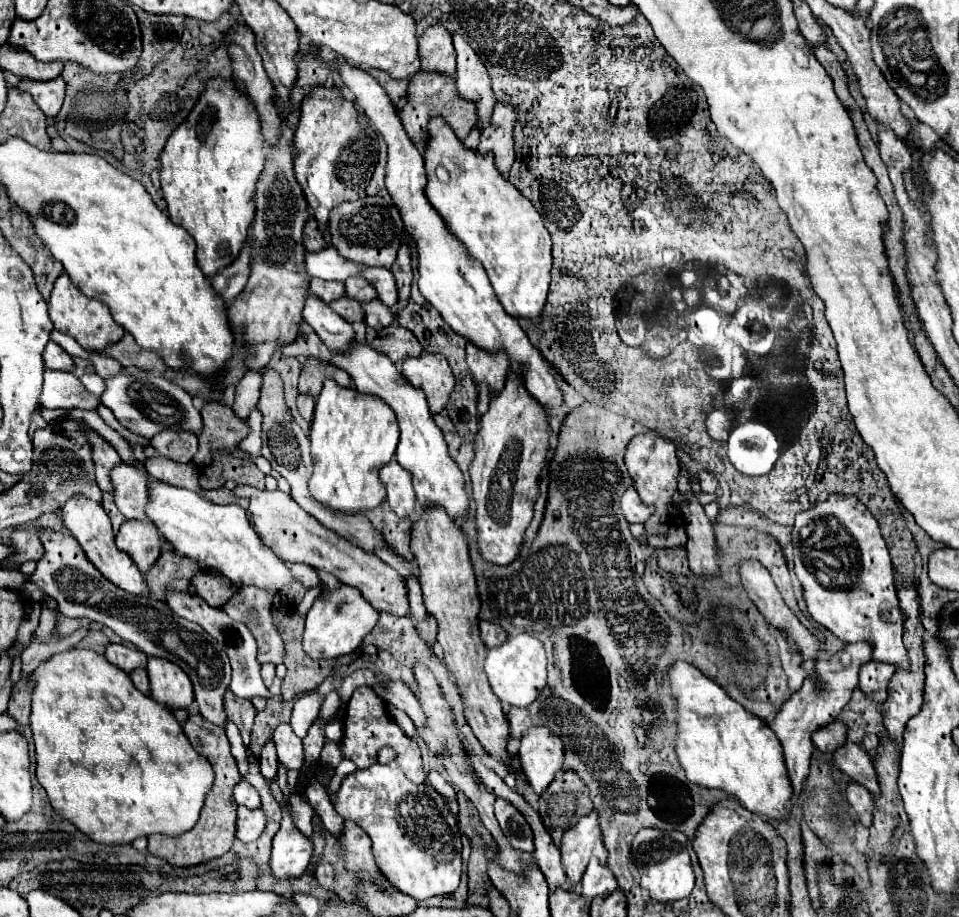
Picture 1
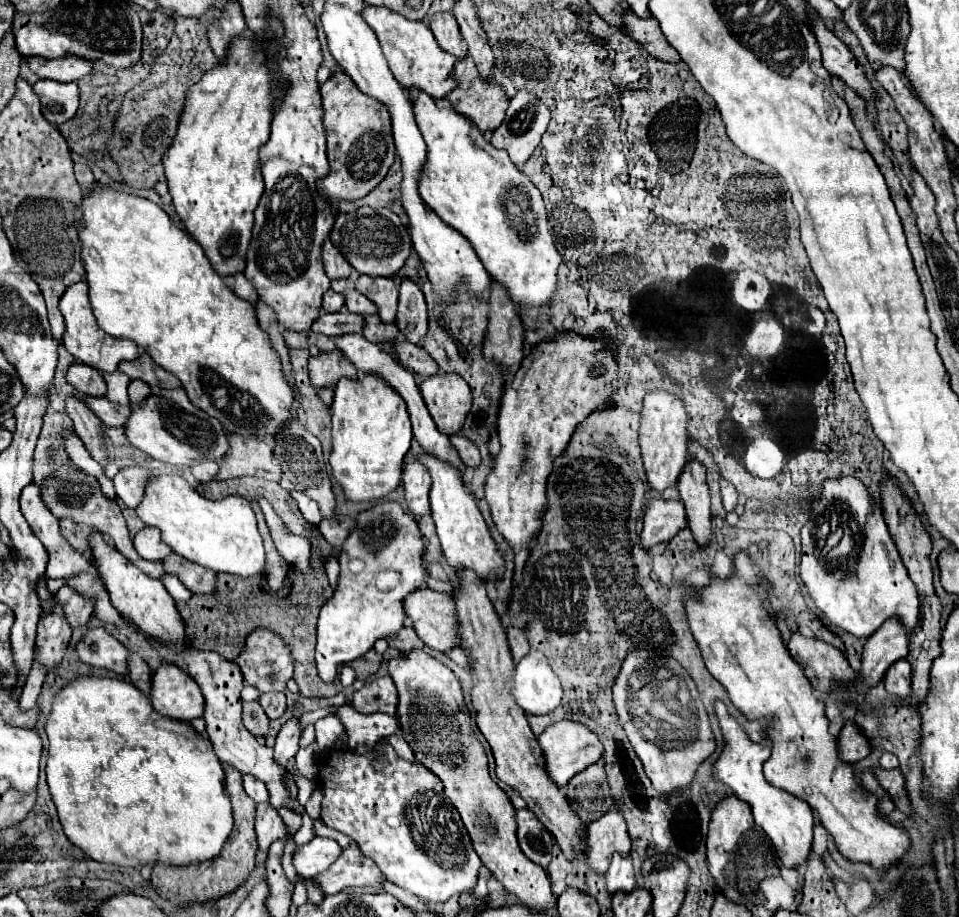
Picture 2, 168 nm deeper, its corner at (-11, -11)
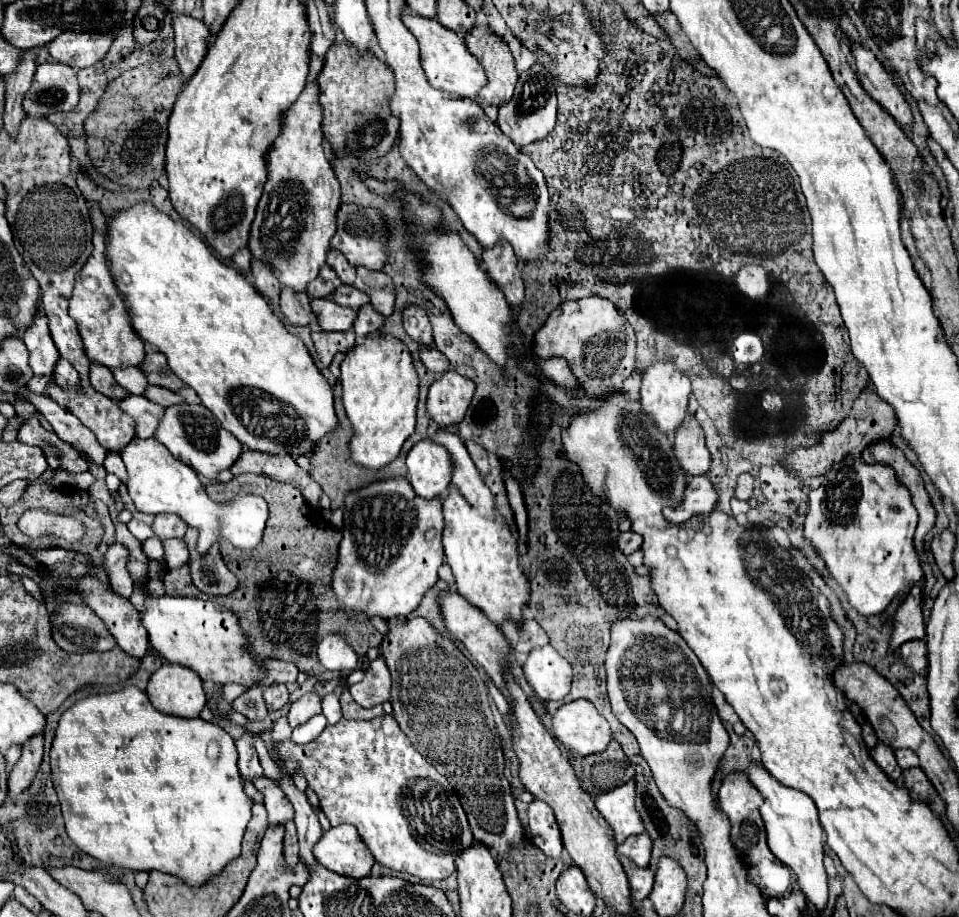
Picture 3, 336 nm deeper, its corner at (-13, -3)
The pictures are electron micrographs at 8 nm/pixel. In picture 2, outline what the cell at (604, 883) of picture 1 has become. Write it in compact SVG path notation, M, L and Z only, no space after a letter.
M615 854L609 870L605 872L605 880L607 880L609 892L617 892L617 890L629 892L629 890L633 890L635 888L635 872L633 872L631 858Z

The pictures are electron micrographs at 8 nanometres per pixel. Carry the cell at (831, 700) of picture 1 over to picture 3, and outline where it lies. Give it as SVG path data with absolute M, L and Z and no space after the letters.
M913 586L913 590L907 594L907 598L899 604L897 612L893 614L893 634L889 650L897 650L901 644L925 636L925 618L921 602L923 602L921 590L919 586Z

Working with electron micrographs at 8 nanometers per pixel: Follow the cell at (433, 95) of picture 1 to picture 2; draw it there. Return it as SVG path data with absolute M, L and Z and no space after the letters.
M471 56L463 58L463 60L457 60L455 62L455 78L459 82L459 86L447 96L451 102L453 102L453 108L467 116L471 122L475 122L479 126L481 132L487 132L487 130L495 130L503 118L505 118L505 110L509 106L509 98L505 94L505 90L501 86L497 86L493 80L487 80L483 82L479 78L479 70L475 70L475 62L471 62Z

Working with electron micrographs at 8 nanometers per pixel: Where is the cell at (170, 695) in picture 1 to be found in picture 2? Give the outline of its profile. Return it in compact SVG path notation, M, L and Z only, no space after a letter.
M161 664L151 678L151 706L163 716L191 722L203 716L205 702L197 682L175 664Z

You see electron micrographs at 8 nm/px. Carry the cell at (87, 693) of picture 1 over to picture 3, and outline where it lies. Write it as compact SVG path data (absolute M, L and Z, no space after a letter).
M125 686L119 692L109 692L109 694L89 694L61 714L59 726L55 730L55 740L51 746L51 776L53 776L53 788L59 796L59 804L63 810L67 834L85 854L97 858L99 862L131 868L135 872L139 870L145 872L161 870L167 874L171 872L179 878L185 878L189 886L201 886L201 882L205 882L213 874L219 874L221 868L241 852L241 838L247 828L247 822L251 820L253 800L243 792L241 786L241 776L237 770L237 750L233 738L213 722L205 722L201 718L171 716L155 710L147 694L137 686Z

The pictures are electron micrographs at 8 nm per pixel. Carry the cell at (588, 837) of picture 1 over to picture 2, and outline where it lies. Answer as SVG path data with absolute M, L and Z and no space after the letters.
M611 810L603 818L591 822L587 828L587 842L587 864L595 872L605 874L615 852L627 856L631 850L631 838L627 834L623 814L619 814L619 810Z

